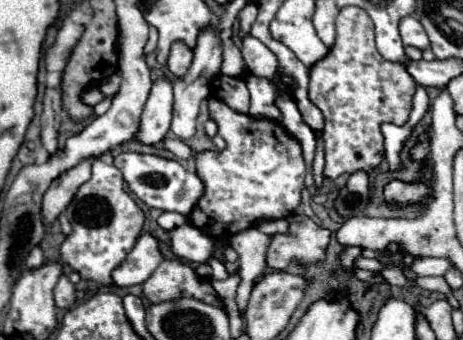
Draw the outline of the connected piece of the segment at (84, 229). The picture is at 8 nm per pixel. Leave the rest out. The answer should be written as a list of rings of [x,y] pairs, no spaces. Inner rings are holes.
[[[96,159],[92,165],[92,179],[78,189],[76,197],[66,209],[66,217],[70,219],[74,233],[66,237],[60,247],[62,263],[78,271],[82,279],[114,287],[112,271],[134,249],[138,235],[144,229],[144,211],[126,193],[122,171],[116,169],[112,163]]]

